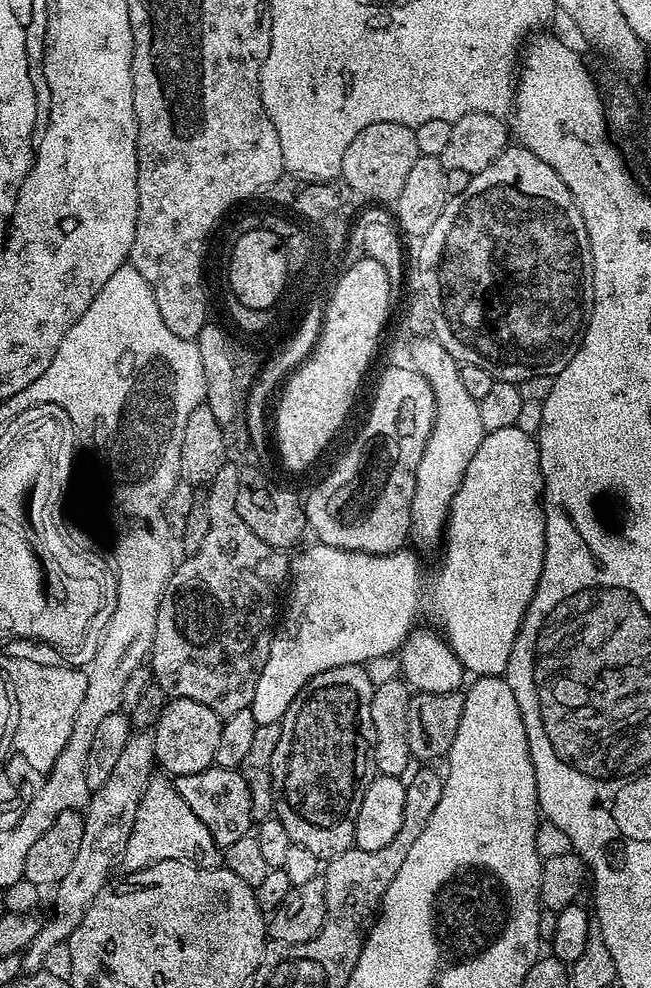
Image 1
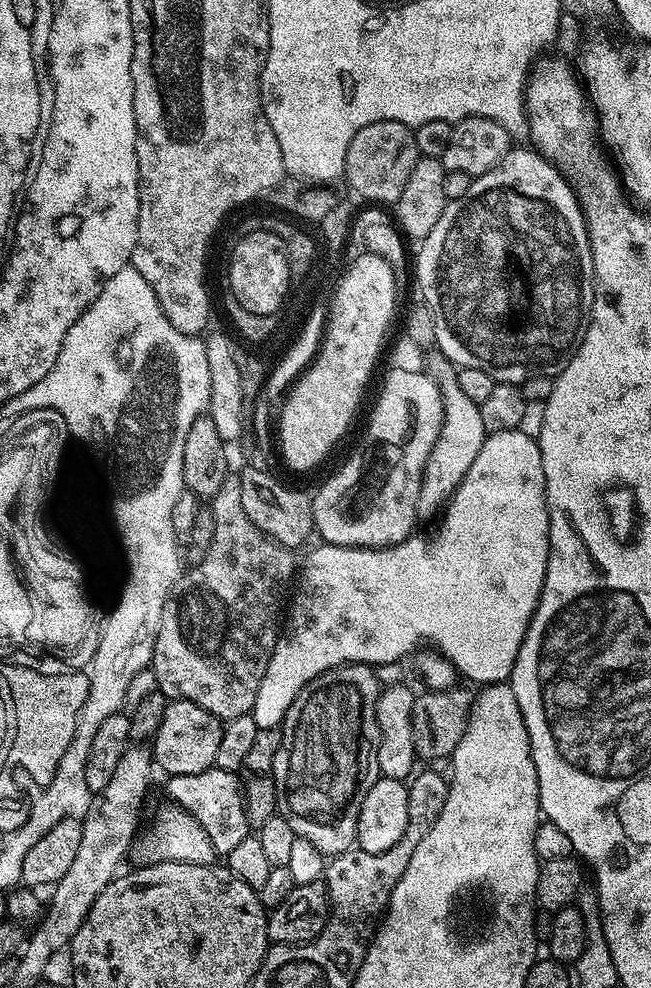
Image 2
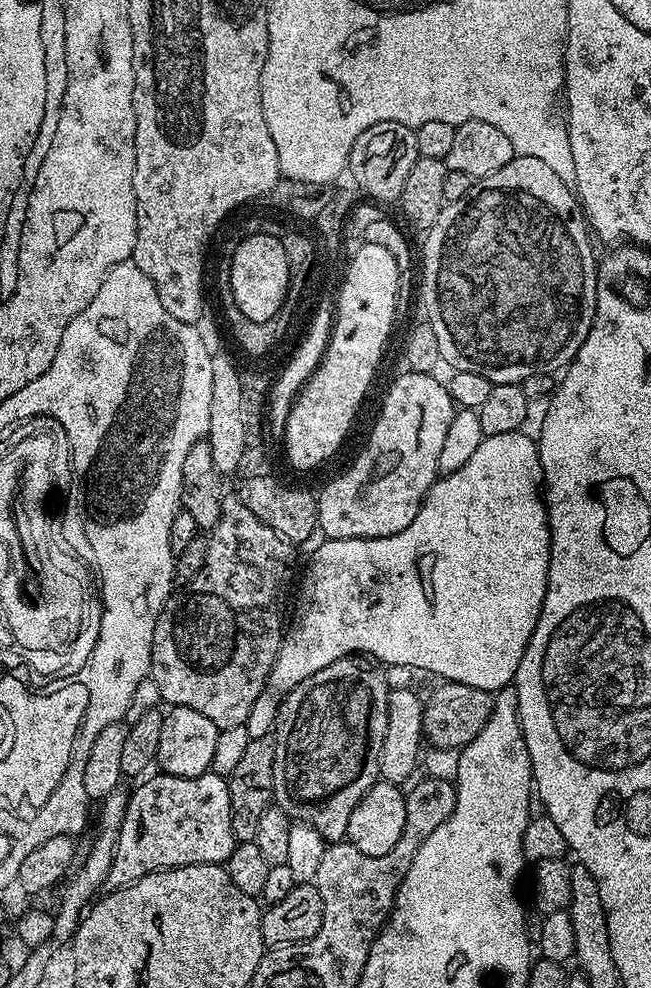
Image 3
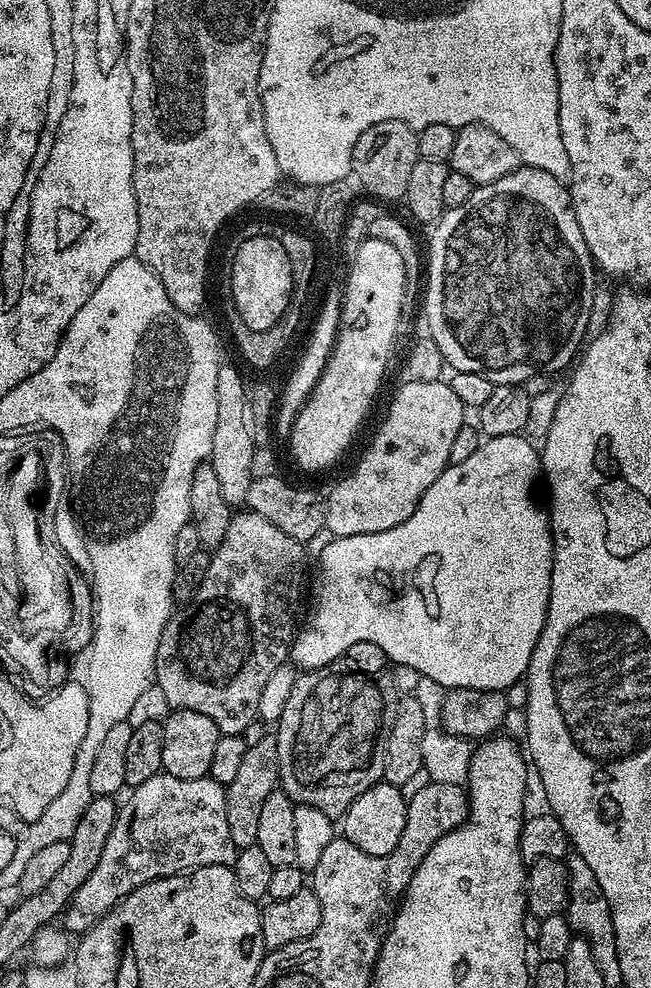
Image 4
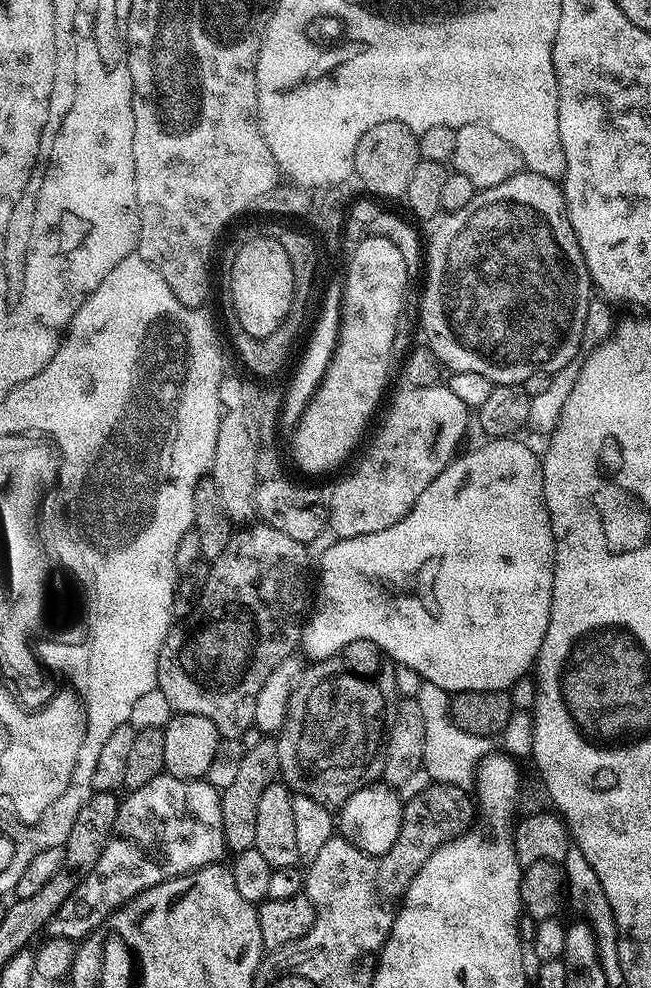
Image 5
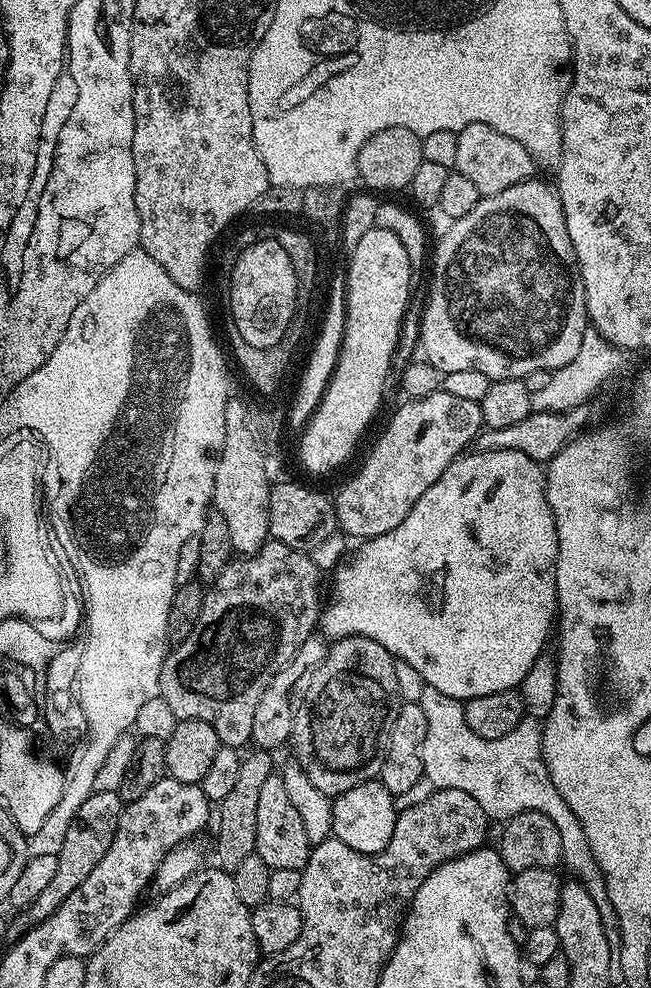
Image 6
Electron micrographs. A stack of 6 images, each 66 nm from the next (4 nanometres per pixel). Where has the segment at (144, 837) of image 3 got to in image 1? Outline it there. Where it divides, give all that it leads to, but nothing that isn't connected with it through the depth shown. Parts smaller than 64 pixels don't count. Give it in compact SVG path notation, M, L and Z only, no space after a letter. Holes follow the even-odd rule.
M211 767L198 774L186 774L175 777L174 783L186 806L202 818L202 822L210 830L214 842L221 849L230 846L230 842L238 842L238 838L249 835L253 831L252 803L250 790L246 786L243 774L235 768Z

